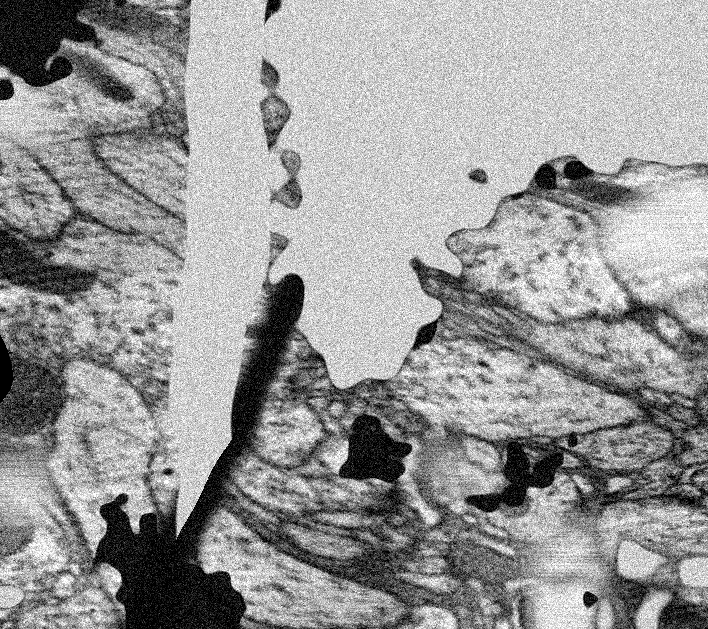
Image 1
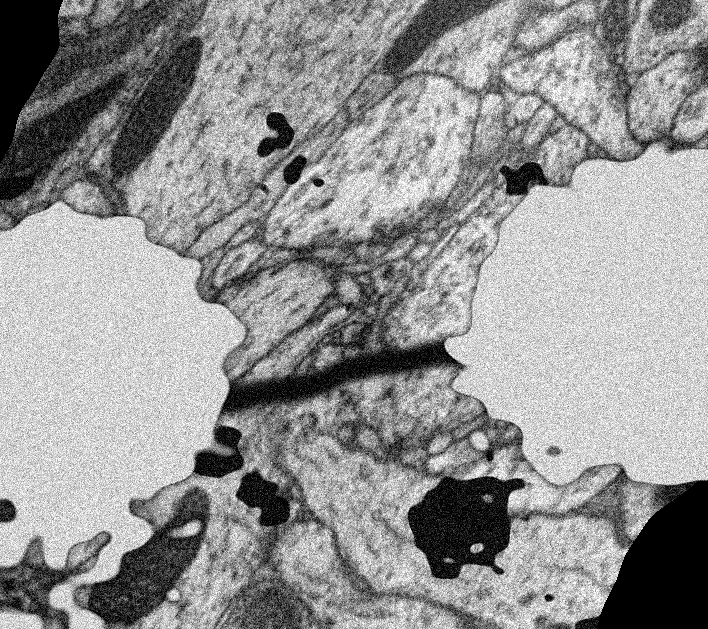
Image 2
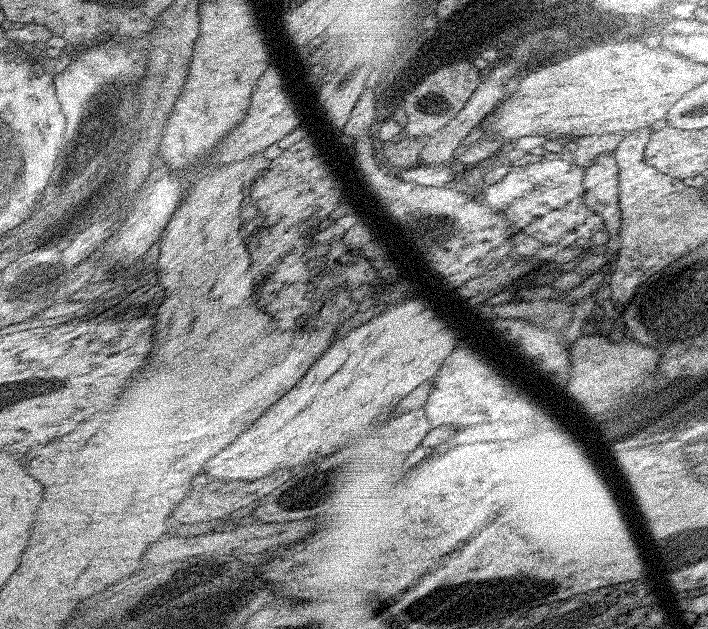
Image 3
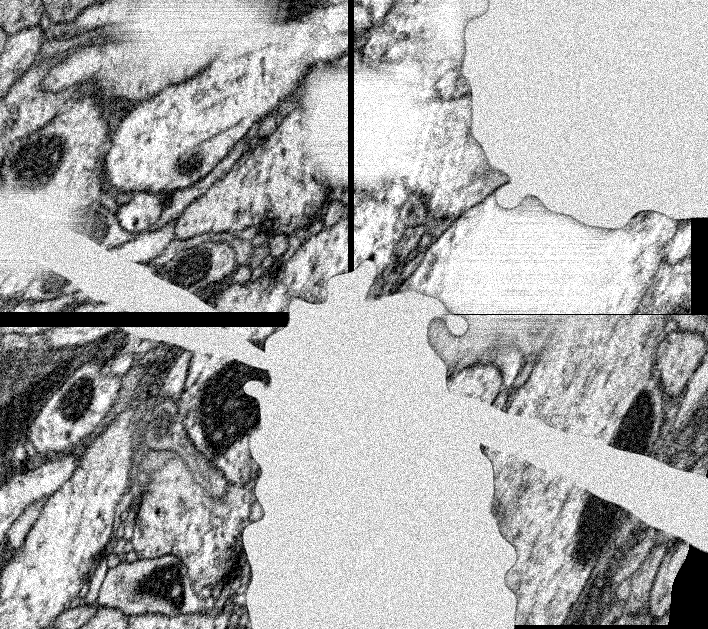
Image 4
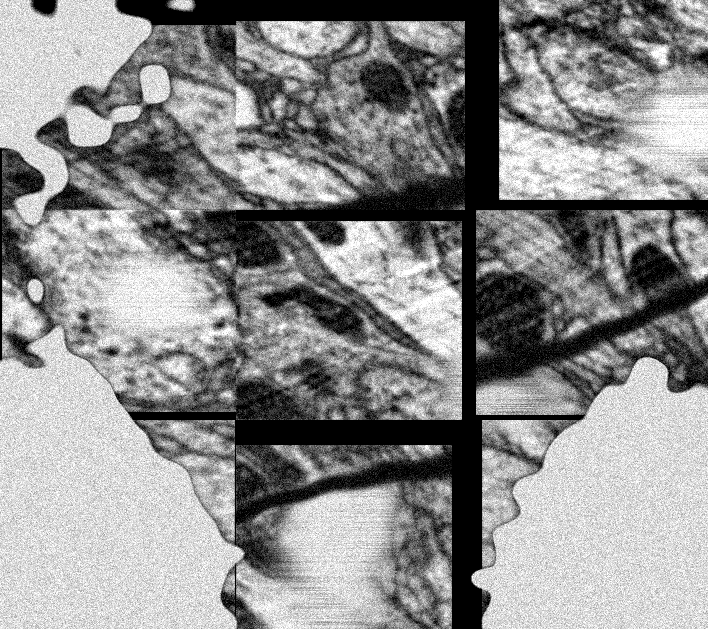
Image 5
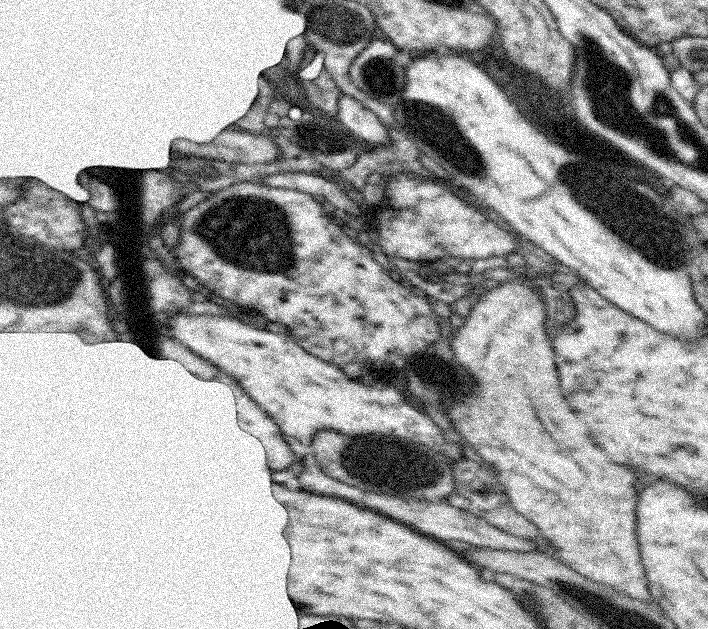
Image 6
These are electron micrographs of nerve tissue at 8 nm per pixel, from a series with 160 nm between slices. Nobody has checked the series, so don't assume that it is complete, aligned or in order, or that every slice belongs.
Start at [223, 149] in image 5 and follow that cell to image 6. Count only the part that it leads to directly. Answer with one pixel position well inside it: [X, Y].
[307, 394]

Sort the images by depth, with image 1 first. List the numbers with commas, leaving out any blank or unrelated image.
1, 2, 3, 4, 6, 5

